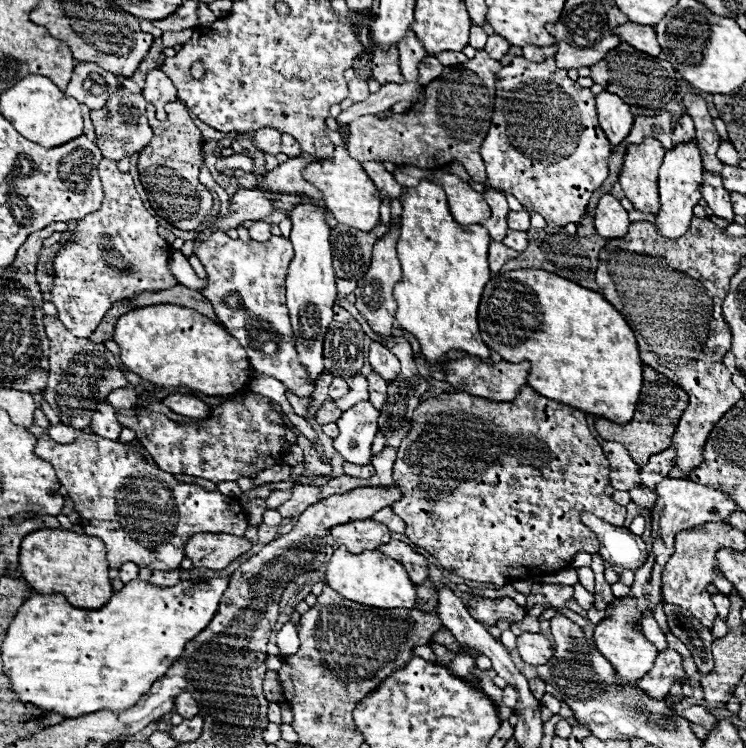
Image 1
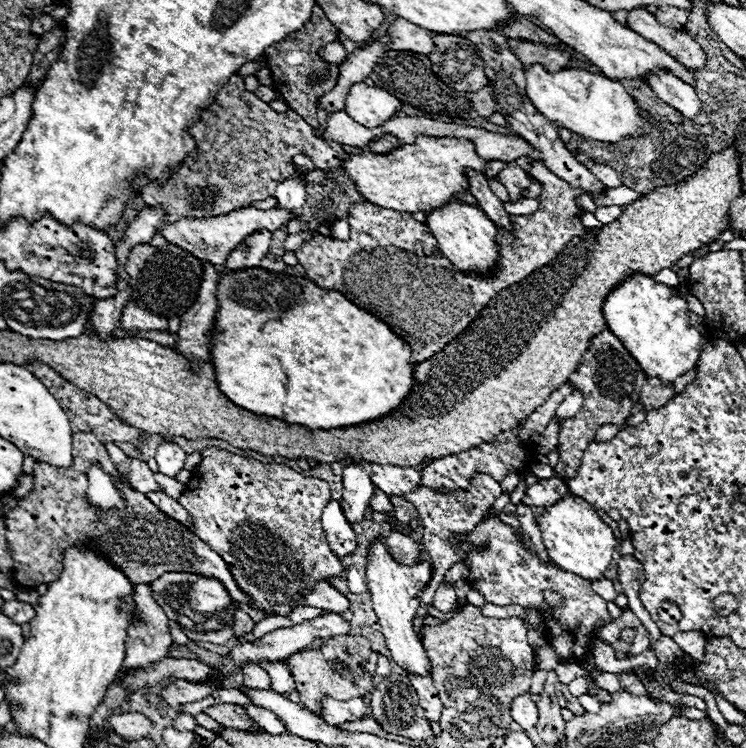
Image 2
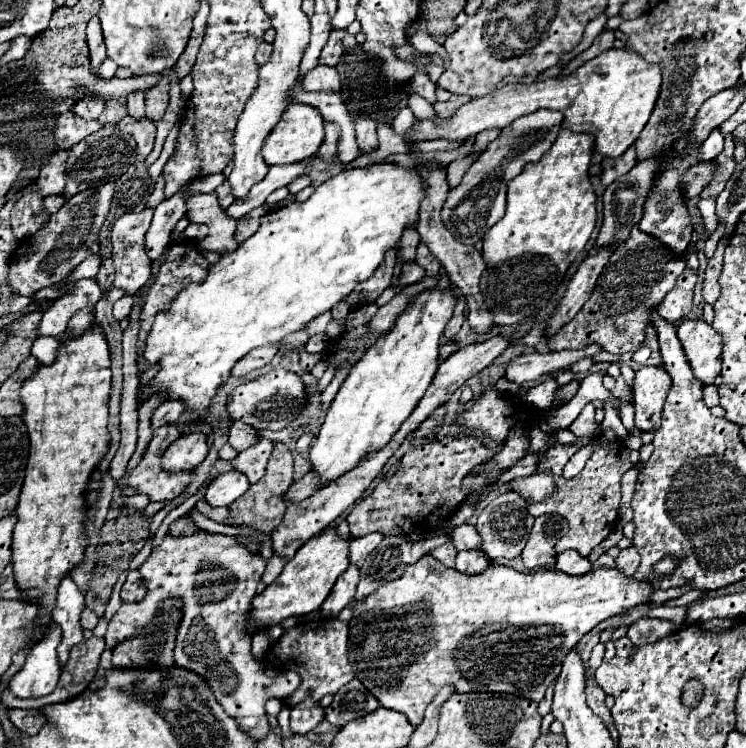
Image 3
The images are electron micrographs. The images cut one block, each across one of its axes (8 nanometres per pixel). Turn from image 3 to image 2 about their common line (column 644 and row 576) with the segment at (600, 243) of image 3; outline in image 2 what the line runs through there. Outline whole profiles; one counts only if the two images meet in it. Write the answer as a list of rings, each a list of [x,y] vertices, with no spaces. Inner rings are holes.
[[[164,574],[156,582],[150,582],[150,588],[152,588],[154,600],[158,602],[158,606],[162,606],[162,610],[170,620],[180,618],[184,602],[196,614],[214,614],[214,612],[222,612],[228,604],[236,604],[230,598],[230,594],[224,590],[224,586],[216,582],[216,578],[200,578],[196,574]]]

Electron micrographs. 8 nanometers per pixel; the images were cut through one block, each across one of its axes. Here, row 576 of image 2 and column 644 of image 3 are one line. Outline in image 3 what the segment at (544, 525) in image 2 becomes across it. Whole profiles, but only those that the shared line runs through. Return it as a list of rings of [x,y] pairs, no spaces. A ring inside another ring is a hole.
[[[422,556],[416,564],[406,566],[404,576],[396,582],[388,582],[382,584],[378,588],[378,592],[374,592],[372,596],[368,596],[362,602],[354,602],[352,610],[354,616],[350,620],[350,642],[348,642],[348,658],[350,664],[354,668],[356,678],[362,680],[362,684],[376,696],[376,700],[380,702],[380,706],[396,710],[396,712],[404,712],[410,720],[412,726],[418,726],[424,718],[424,710],[426,706],[434,700],[434,696],[444,688],[444,686],[454,686],[454,690],[458,694],[466,694],[466,692],[506,692],[506,694],[516,694],[516,696],[524,696],[528,700],[540,702],[544,698],[546,688],[558,678],[560,674],[560,664],[564,660],[564,656],[578,644],[578,640],[590,632],[596,624],[600,624],[602,620],[616,616],[620,612],[626,612],[632,606],[642,604],[644,600],[648,600],[654,594],[654,588],[650,586],[648,580],[634,580],[624,576],[620,570],[616,568],[600,568],[594,572],[588,572],[584,576],[568,576],[564,572],[548,572],[548,570],[540,570],[540,572],[516,572],[512,568],[506,566],[490,566],[486,572],[478,574],[478,576],[468,576],[458,572],[456,568],[446,568],[442,562],[438,562],[434,556]]]

